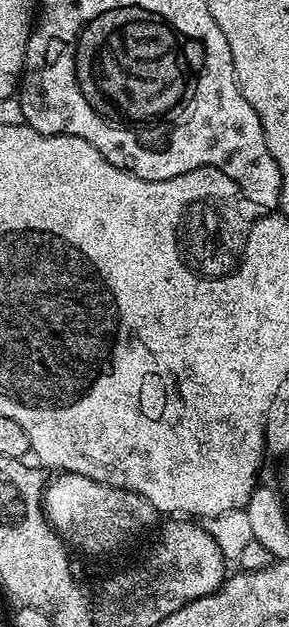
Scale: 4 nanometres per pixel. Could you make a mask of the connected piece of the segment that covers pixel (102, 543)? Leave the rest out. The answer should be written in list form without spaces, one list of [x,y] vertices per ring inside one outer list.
[[[58,473],[53,478],[47,482],[42,496],[46,519],[71,548],[79,547],[86,555],[114,551],[154,523],[154,506],[136,493],[92,481],[83,475]]]

